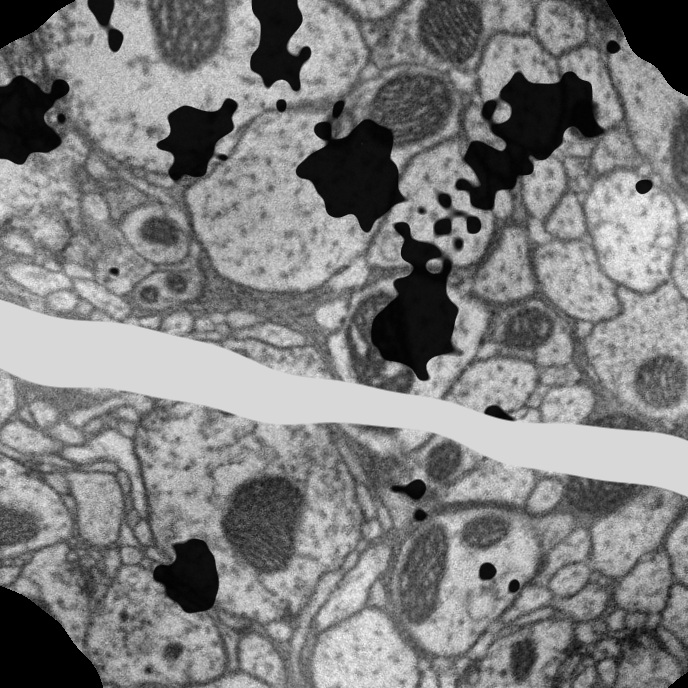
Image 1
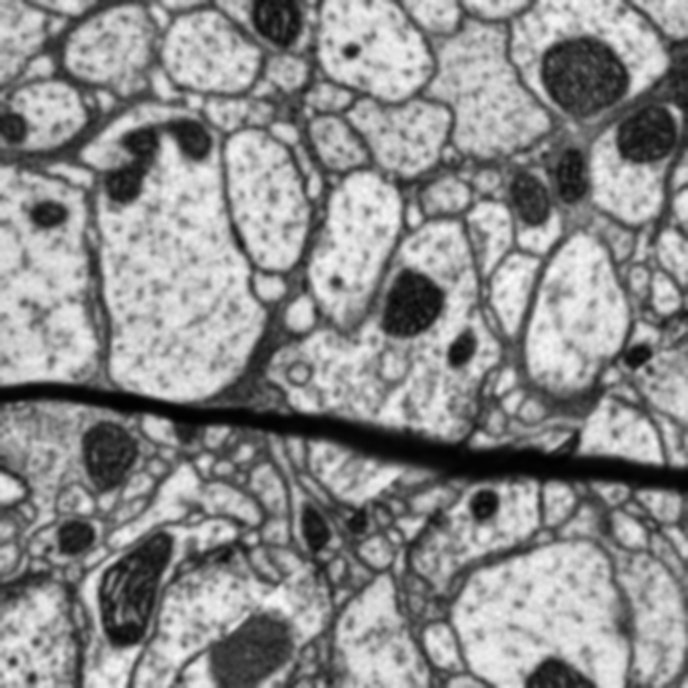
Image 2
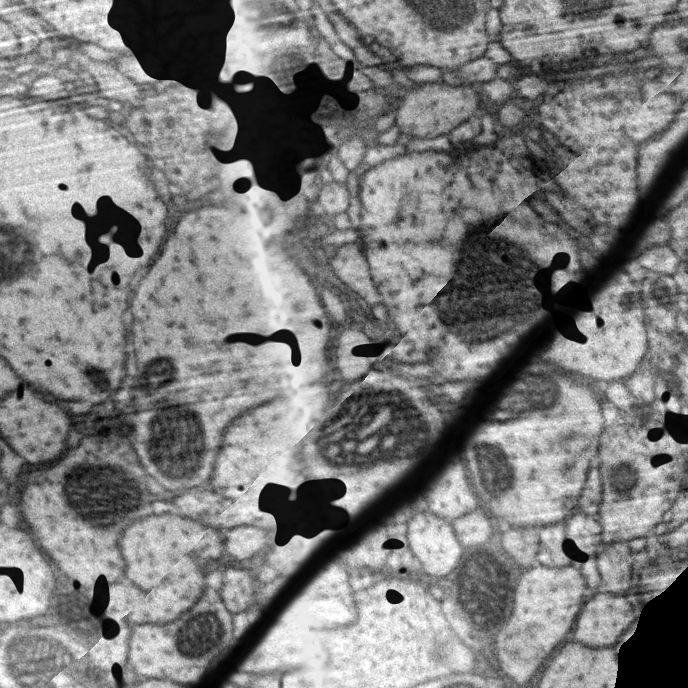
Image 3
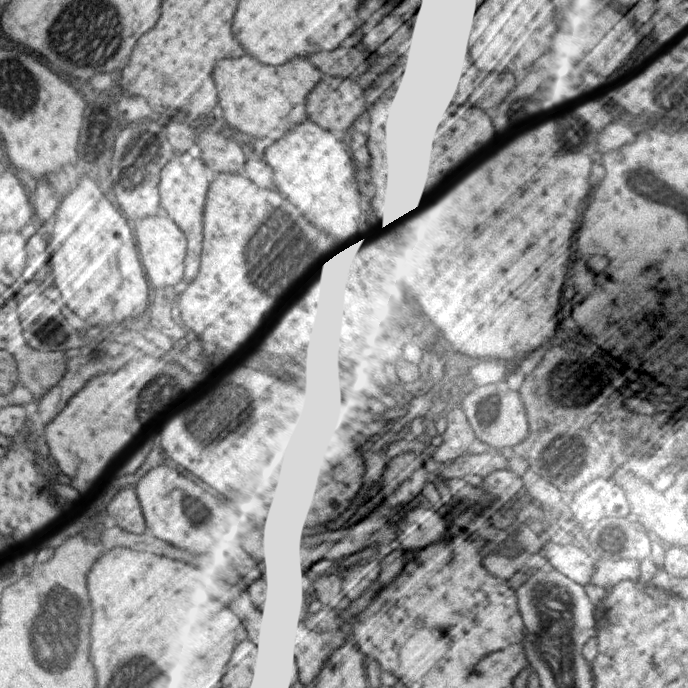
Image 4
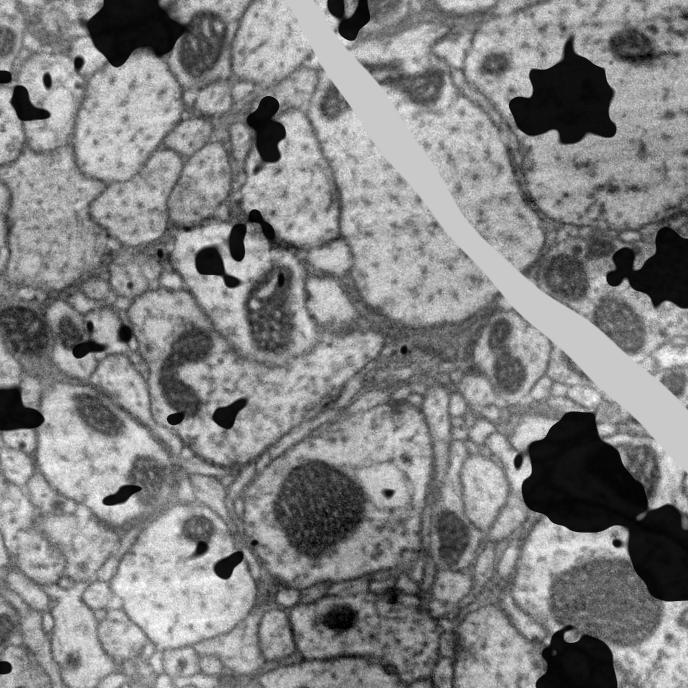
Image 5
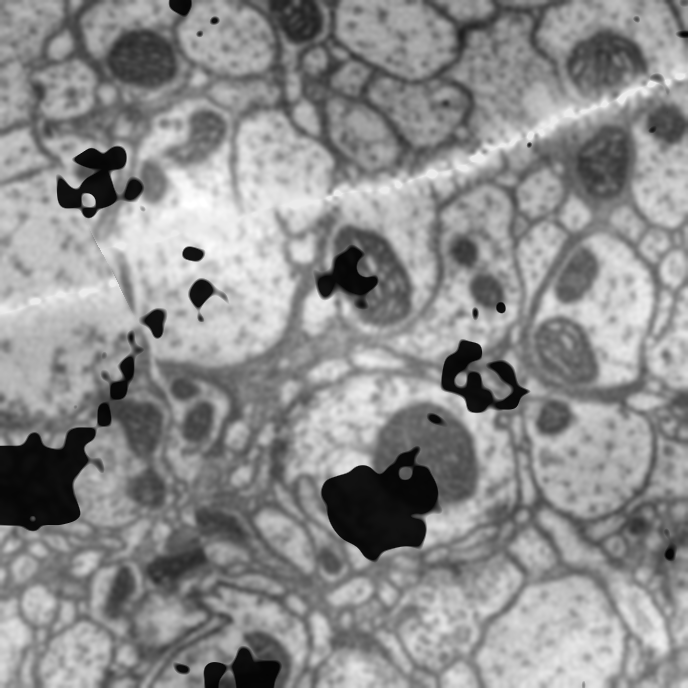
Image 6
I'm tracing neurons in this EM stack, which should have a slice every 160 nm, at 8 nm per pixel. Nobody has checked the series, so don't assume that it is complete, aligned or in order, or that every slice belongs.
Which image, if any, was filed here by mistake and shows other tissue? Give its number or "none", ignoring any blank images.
none

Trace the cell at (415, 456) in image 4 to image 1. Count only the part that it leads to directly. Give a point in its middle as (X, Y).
(97, 491)

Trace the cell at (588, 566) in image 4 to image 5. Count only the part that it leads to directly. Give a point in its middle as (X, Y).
(535, 428)

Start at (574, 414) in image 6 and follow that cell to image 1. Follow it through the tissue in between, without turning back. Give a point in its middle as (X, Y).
(367, 665)

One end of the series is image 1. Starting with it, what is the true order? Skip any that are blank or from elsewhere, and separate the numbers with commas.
1, 3, 6, 5, 2, 4

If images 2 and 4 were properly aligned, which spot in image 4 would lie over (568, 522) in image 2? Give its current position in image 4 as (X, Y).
(119, 537)

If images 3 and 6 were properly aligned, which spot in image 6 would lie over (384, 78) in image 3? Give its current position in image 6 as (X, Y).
(237, 579)

